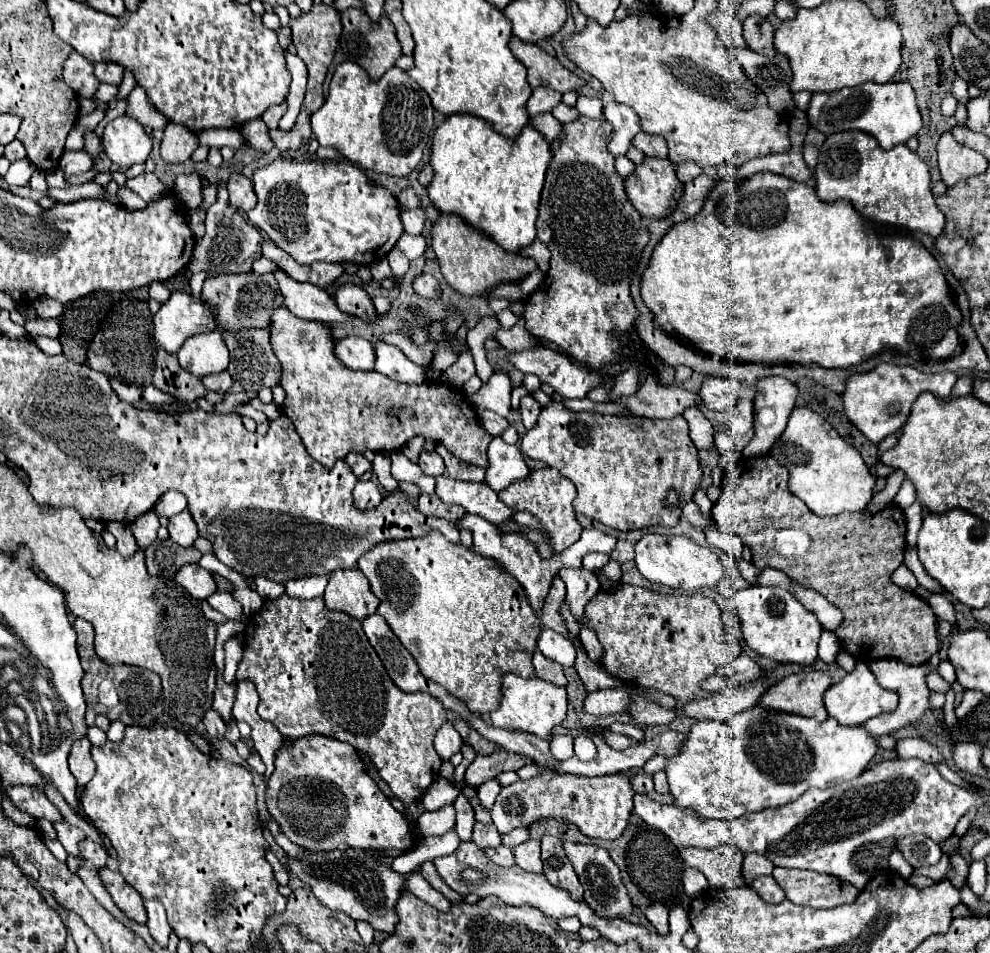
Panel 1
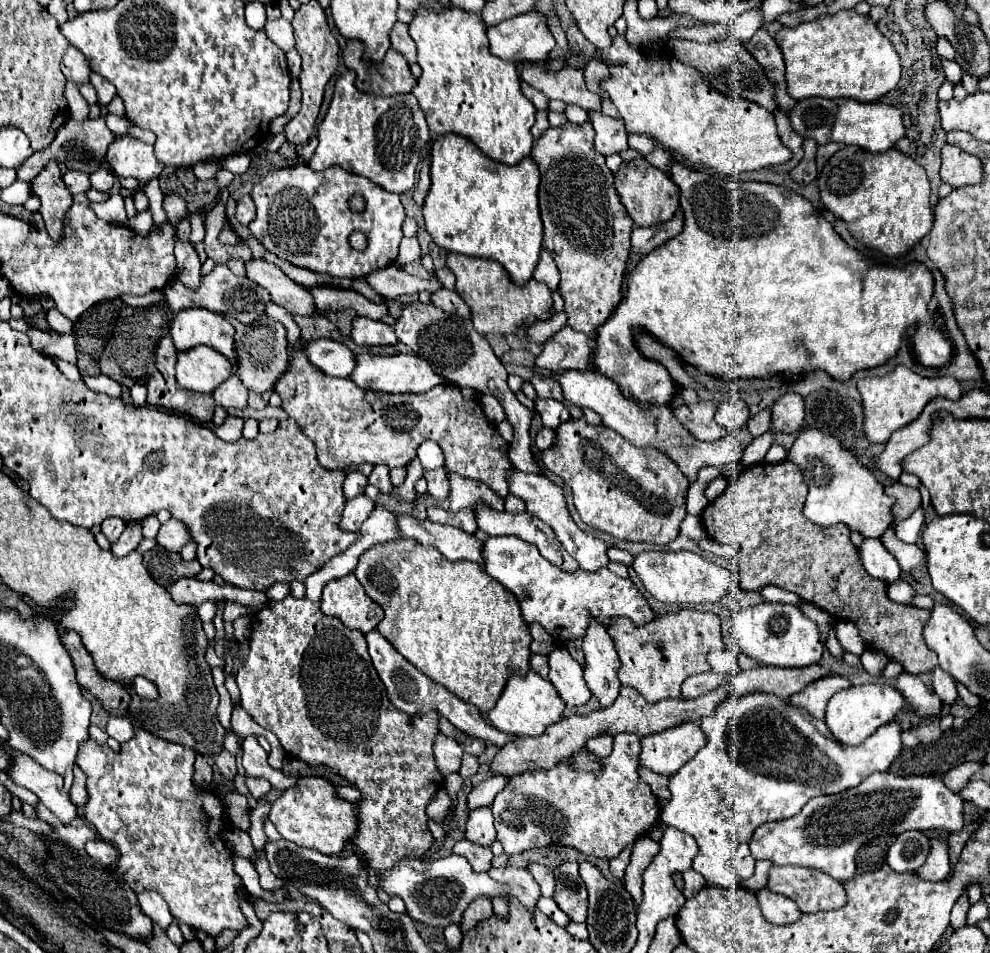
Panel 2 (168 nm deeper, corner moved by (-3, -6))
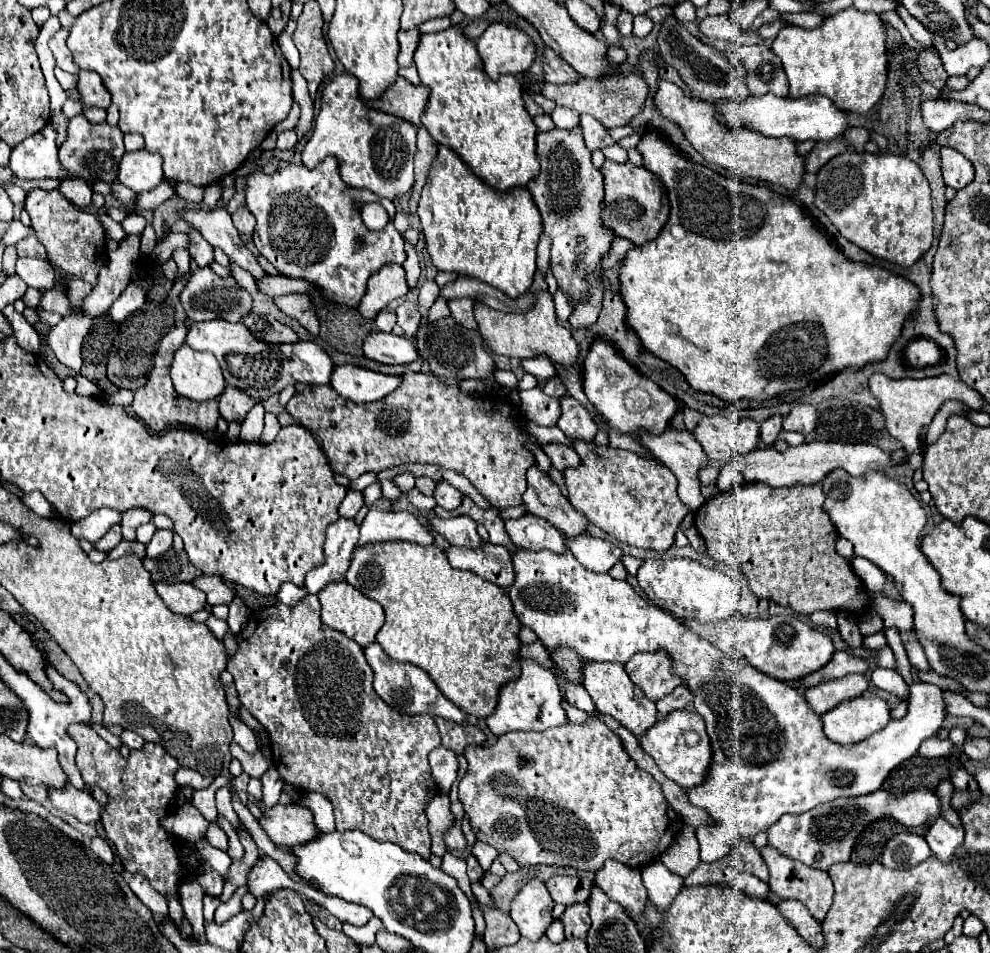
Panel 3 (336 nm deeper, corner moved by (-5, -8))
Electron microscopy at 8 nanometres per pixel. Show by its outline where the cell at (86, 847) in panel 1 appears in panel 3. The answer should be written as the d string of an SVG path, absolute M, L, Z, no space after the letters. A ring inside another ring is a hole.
M100 836L92 838L90 848L92 848L92 852L94 852L98 858L102 858L106 864L112 864L112 860L114 860L114 852L112 852L110 844L108 844L104 838L100 838Z

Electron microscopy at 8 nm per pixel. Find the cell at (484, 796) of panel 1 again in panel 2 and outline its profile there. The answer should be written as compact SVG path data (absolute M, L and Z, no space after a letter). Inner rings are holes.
M478 808L470 812L466 824L466 840L480 846L490 846L496 840L494 818L490 816L490 808Z

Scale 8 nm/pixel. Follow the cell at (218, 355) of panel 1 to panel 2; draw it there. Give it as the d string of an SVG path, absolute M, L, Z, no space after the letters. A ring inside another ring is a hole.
M210 346L178 352L176 380L182 388L210 394L232 374L230 362Z

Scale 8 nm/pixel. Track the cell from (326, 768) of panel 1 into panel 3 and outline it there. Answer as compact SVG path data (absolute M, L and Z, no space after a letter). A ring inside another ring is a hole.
M296 802L268 808L260 818L260 826L278 846L300 846L300 842L308 842L308 838L322 834L312 826L312 812Z

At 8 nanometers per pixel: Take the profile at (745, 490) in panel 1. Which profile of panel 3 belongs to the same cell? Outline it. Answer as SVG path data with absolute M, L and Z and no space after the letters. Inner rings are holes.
M746 482L734 490L716 494L716 498L708 498L696 512L694 526L706 542L706 552L716 562L724 562L744 572L754 596L774 600L800 614L812 614L816 610L842 610L860 622L860 618L870 610L870 594L854 574L850 562L836 552L838 534L832 520L822 510L822 502L824 492L820 484L772 488L760 482Z

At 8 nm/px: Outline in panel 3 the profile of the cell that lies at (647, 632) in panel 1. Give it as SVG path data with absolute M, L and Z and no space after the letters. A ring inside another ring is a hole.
M666 650L636 654L626 664L626 672L632 678L632 684L638 686L652 702L658 702L682 684L682 678L674 672L672 656Z

